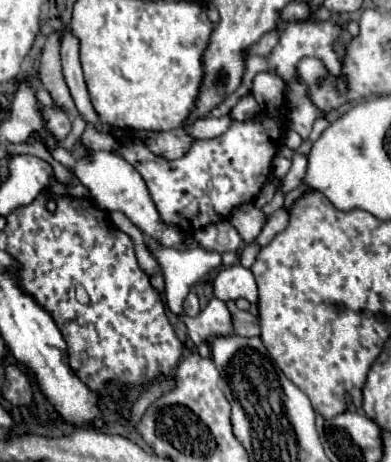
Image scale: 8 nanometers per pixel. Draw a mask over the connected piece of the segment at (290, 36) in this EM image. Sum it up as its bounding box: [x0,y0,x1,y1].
[209,20,343,118]

